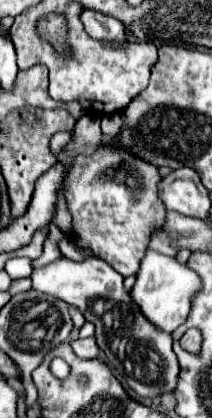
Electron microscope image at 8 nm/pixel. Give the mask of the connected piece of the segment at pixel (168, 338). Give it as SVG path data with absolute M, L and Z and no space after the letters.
M60 257L42 269L34 269L32 285L36 291L50 293L68 305L76 305L84 313L86 321L96 325L96 341L104 351L106 361L118 373L118 379L140 397L156 399L176 389L180 367L172 351L172 335L160 331L156 325L150 325L150 321L132 301L130 291L124 289L124 277L106 261L96 257L70 261Z

